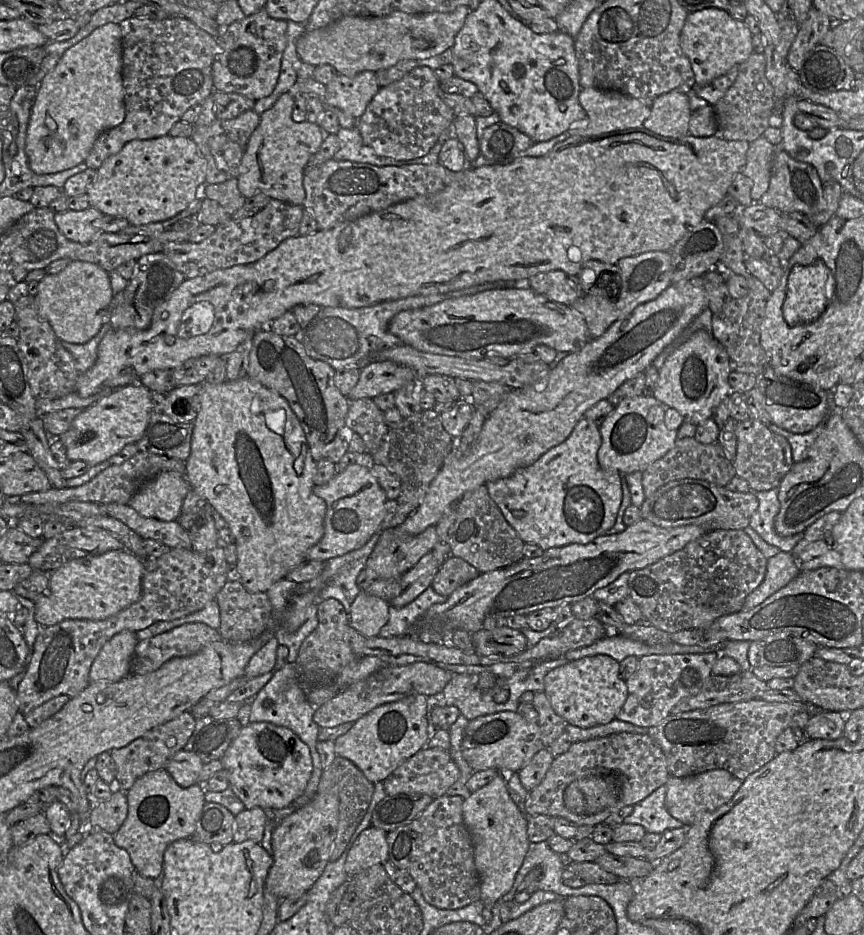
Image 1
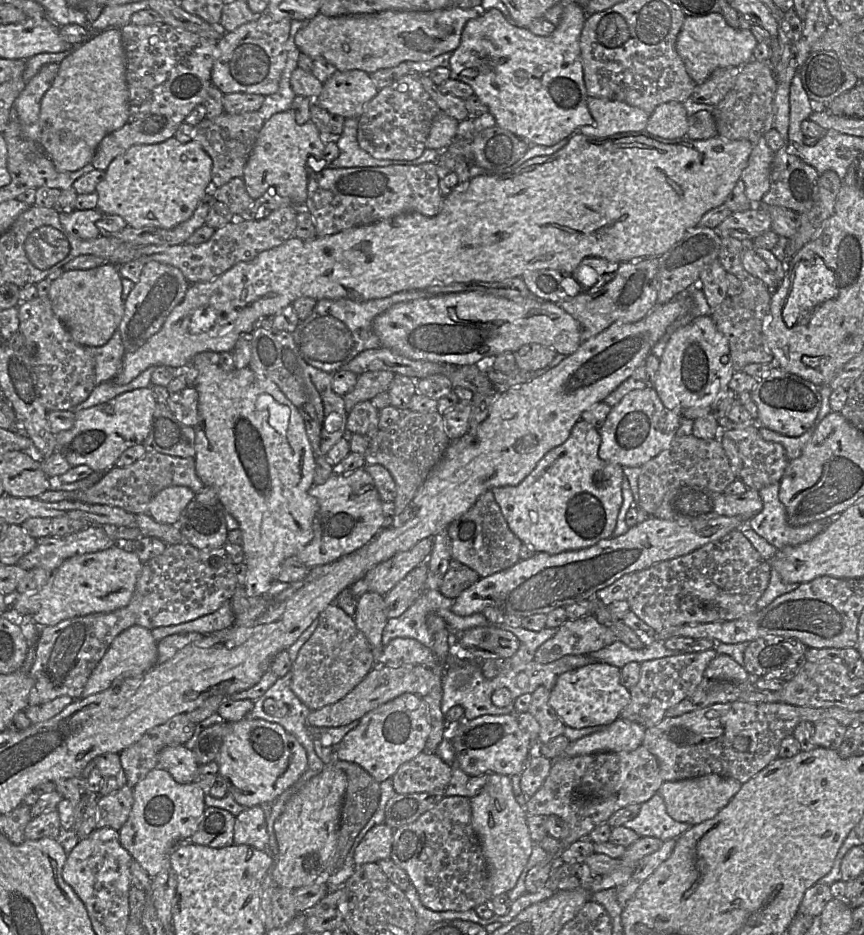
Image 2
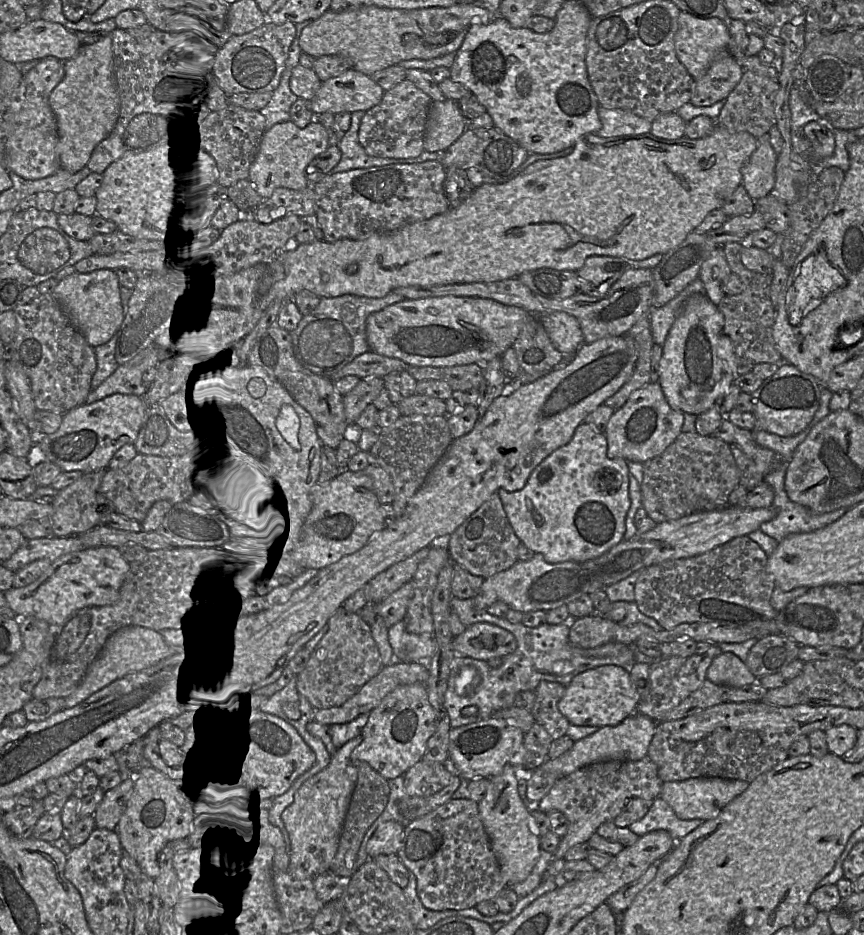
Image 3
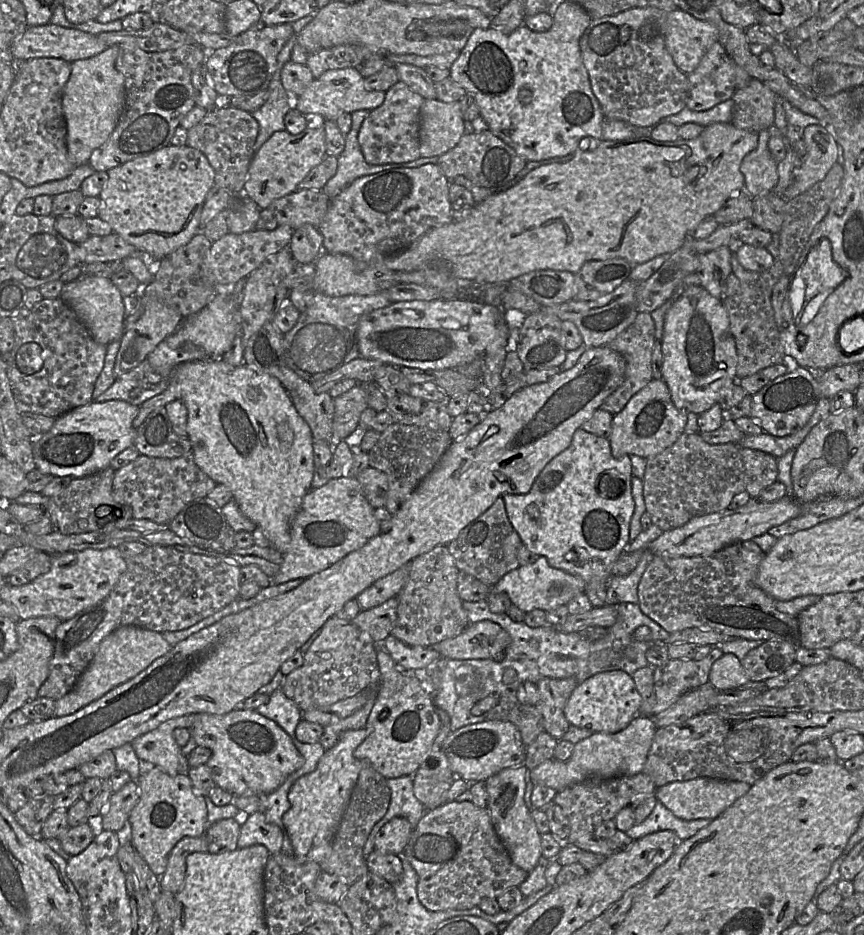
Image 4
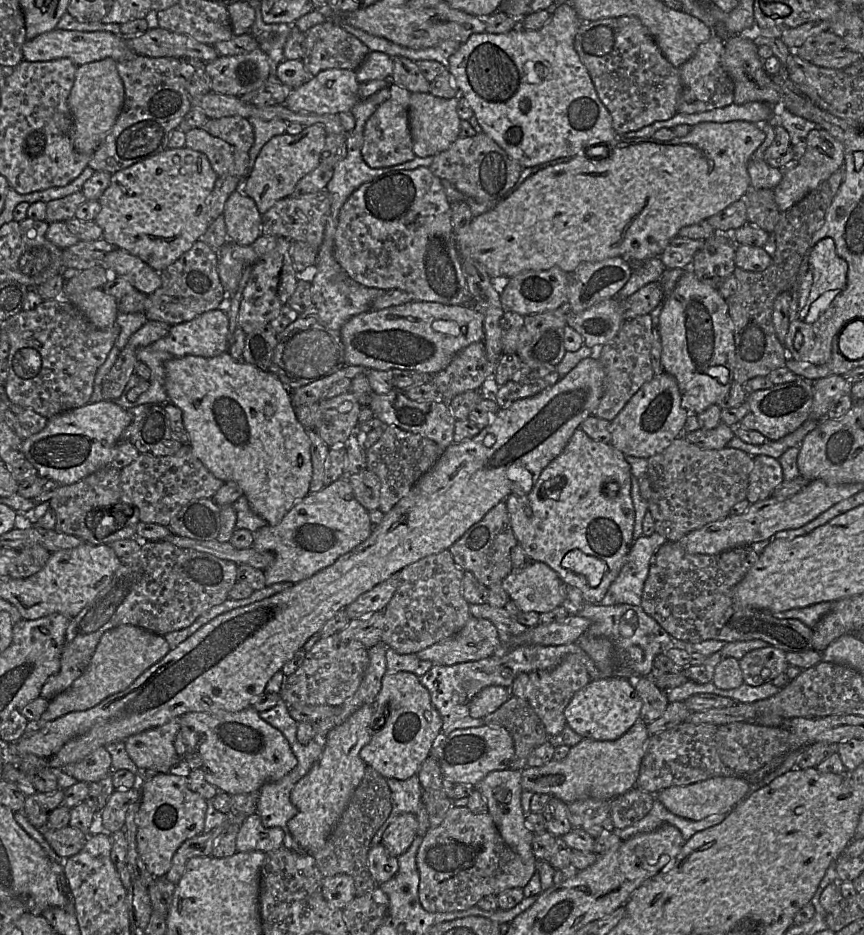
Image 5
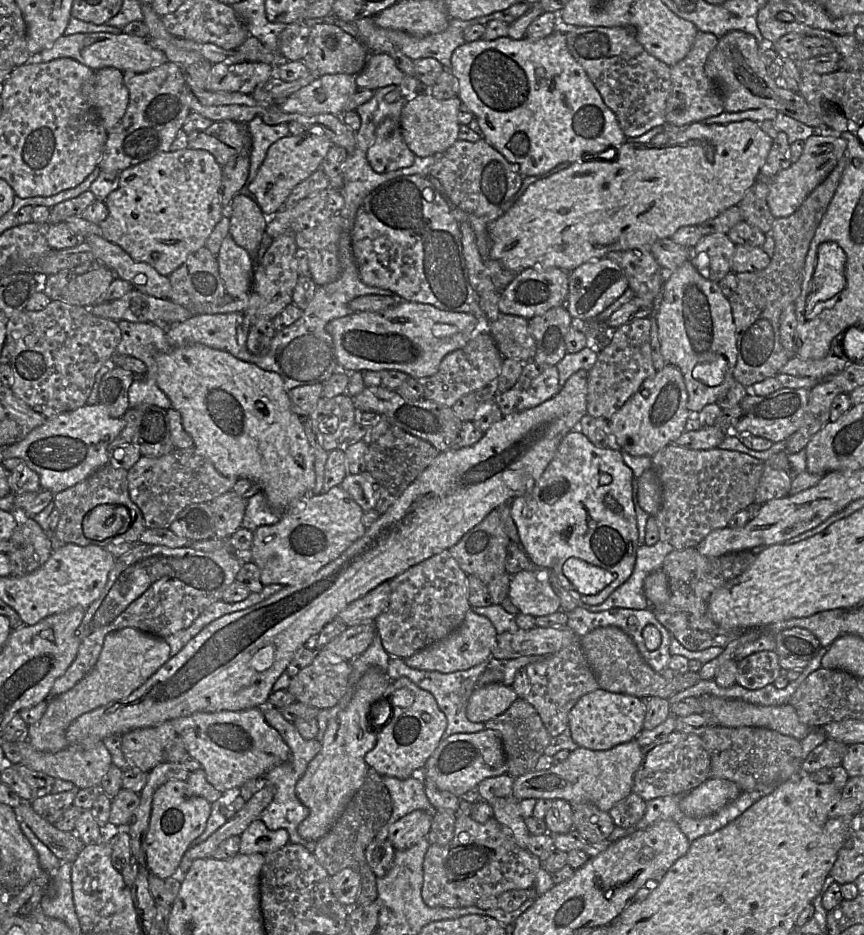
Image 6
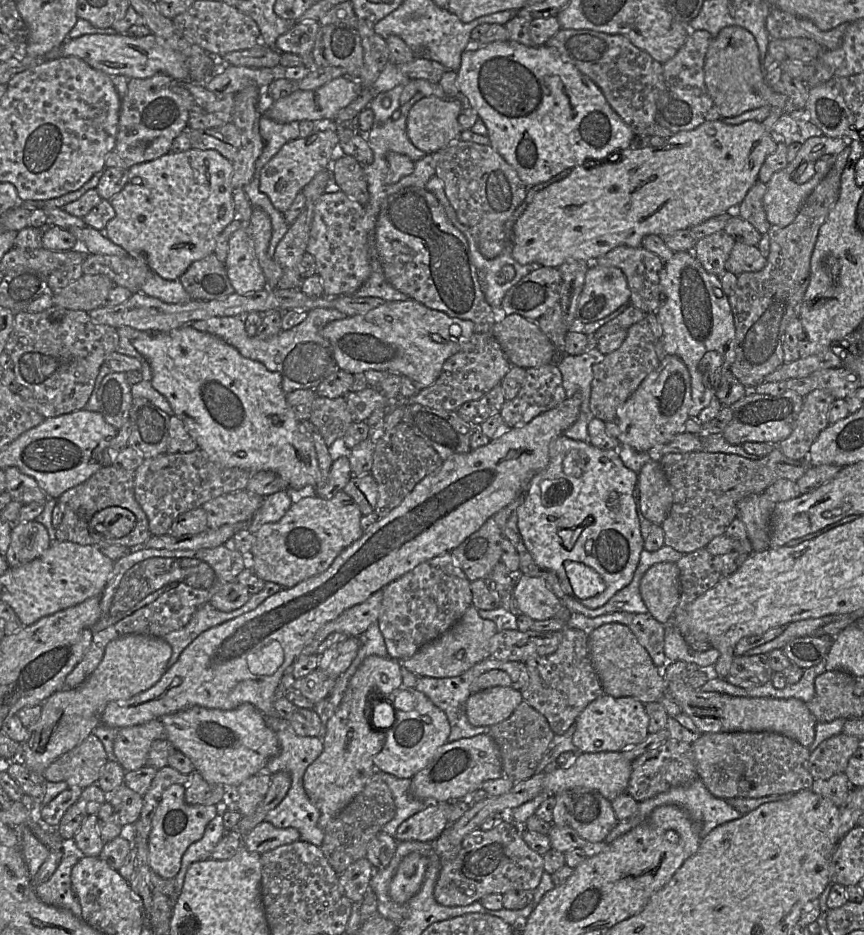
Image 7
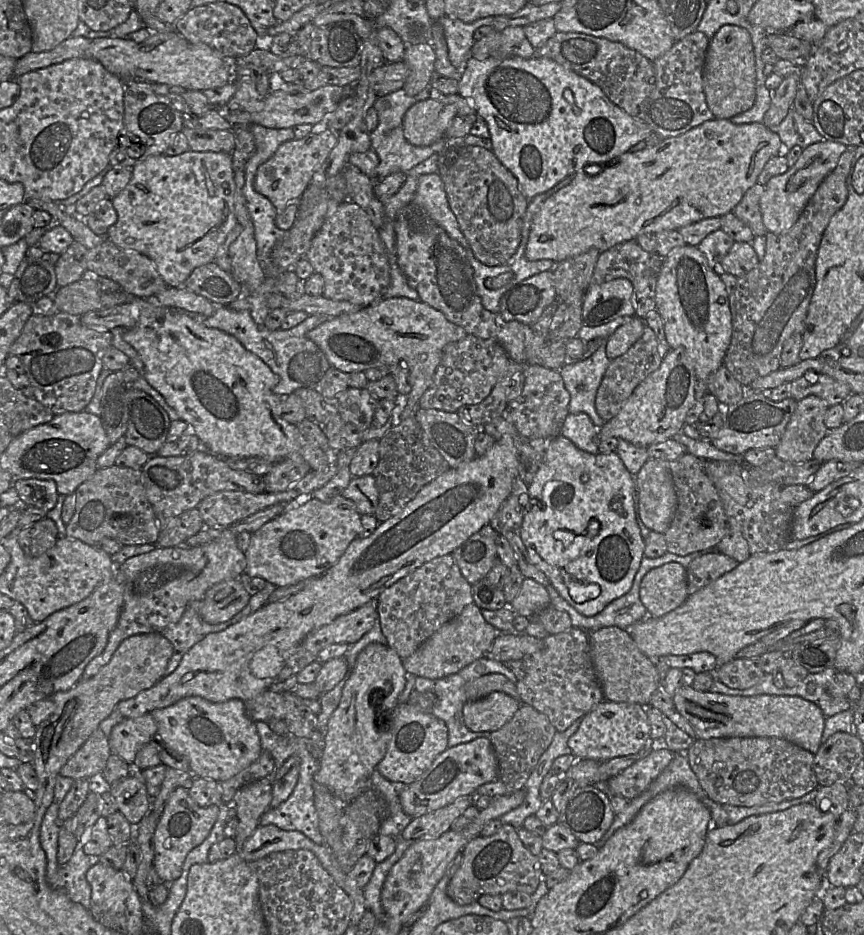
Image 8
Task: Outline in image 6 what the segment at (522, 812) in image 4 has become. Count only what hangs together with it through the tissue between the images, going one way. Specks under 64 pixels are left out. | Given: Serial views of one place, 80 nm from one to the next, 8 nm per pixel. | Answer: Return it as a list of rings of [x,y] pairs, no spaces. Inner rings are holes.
[[[507,773],[500,776],[485,778],[476,789],[481,799],[493,809],[493,818],[510,829],[516,843],[527,848],[530,833],[519,815],[519,801],[514,797],[512,787],[514,779]]]

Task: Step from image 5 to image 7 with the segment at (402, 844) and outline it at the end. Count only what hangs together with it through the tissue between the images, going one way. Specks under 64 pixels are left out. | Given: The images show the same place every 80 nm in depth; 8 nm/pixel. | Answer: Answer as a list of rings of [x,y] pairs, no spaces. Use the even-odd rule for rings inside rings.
[[[433,803],[402,822],[395,833],[397,841],[435,841],[447,828],[449,804]]]

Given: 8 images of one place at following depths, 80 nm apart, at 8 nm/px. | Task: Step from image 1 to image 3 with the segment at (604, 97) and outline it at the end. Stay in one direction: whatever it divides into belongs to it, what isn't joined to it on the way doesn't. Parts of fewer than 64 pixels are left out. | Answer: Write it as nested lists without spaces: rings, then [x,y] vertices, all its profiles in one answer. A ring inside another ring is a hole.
[[[599,105],[597,114],[601,129],[593,134],[601,138],[636,136],[649,133],[651,128],[650,121],[629,111],[607,109]]]

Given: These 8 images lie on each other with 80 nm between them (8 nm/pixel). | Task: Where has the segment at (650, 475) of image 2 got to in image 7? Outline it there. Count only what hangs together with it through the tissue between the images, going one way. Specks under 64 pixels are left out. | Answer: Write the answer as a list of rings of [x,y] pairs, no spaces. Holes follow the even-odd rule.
[[[779,447],[759,459],[697,451],[668,453],[658,462],[673,491],[671,508],[660,525],[664,531],[664,544],[683,554],[705,548],[714,537],[723,535],[737,517],[737,504],[741,499],[763,493],[779,479],[796,482],[810,467],[808,462],[789,459]]]

